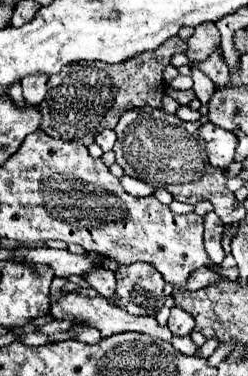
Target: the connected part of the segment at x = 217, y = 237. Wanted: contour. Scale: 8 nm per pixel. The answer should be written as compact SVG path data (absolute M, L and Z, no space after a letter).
M208 212L204 216L204 246L206 246L208 256L216 264L222 264L222 260L226 256L226 252L222 248L222 232L224 232L224 222L214 212Z

